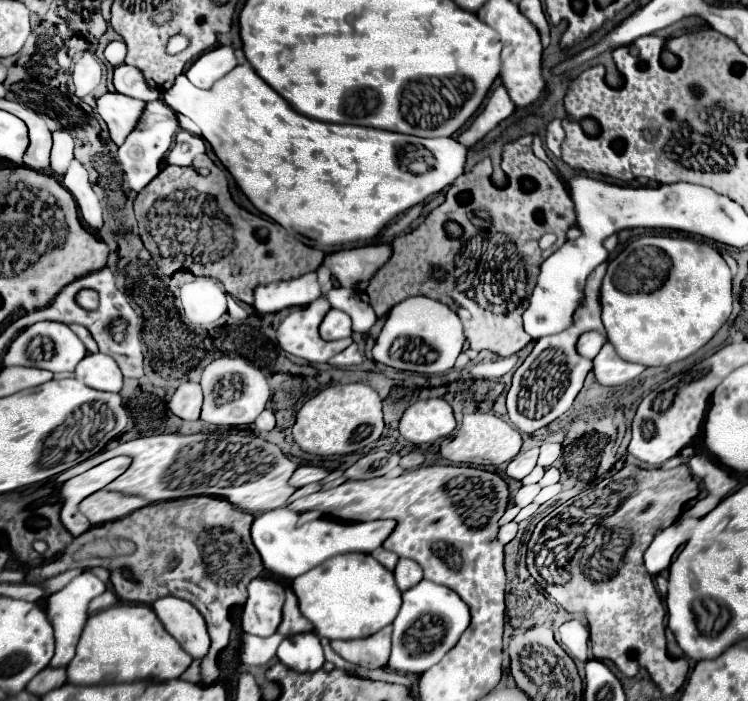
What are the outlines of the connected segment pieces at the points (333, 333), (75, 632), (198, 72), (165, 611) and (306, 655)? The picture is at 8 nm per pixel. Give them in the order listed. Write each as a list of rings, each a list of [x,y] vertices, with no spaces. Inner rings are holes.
[[[330,309],[320,325],[320,335],[326,341],[334,341],[334,339],[344,339],[352,335],[352,321],[344,311],[338,309]]]
[[[82,571],[78,577],[74,577],[62,591],[54,593],[52,597],[46,599],[46,613],[52,621],[54,627],[54,635],[56,635],[56,655],[50,661],[50,667],[66,667],[76,651],[76,643],[80,639],[80,631],[88,619],[88,603],[106,591],[106,585],[90,571]]]
[[[220,45],[216,49],[206,51],[204,55],[200,55],[186,71],[186,77],[196,87],[210,89],[218,79],[222,79],[236,65],[238,65],[238,61],[236,61],[234,49],[230,45]]]
[[[162,597],[152,603],[152,611],[194,659],[202,659],[208,653],[210,635],[206,631],[206,621],[192,603],[178,597]]]
[[[300,633],[292,639],[284,639],[278,647],[278,659],[294,671],[318,671],[324,665],[324,653],[314,633]]]

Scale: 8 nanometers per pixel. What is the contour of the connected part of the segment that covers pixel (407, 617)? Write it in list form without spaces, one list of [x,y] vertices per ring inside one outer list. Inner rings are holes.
[[[422,579],[414,589],[426,591],[406,591],[402,593],[402,605],[416,607],[416,603],[436,603],[420,605],[420,613],[398,613],[392,623],[392,655],[390,657],[444,657],[460,639],[470,623],[468,605],[448,587]]]

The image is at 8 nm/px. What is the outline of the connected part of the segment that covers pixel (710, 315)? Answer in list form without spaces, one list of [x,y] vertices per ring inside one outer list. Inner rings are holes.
[[[640,237],[610,261],[600,289],[602,321],[616,353],[630,363],[660,367],[704,347],[732,313],[732,273],[708,243],[682,237]]]

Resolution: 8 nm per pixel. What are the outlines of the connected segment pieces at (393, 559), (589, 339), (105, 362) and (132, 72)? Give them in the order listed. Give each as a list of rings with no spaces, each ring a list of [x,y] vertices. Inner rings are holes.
[[[378,547],[378,549],[374,549],[372,551],[372,557],[380,563],[380,565],[384,565],[386,569],[394,569],[396,567],[396,563],[398,563],[398,555],[396,553],[392,553],[392,551],[386,551],[384,547]]]
[[[588,331],[578,339],[578,353],[588,359],[594,359],[600,353],[600,349],[604,347],[604,343],[606,343],[606,337],[602,333]]]
[[[102,353],[86,355],[76,367],[76,379],[84,385],[98,389],[98,391],[120,391],[122,387],[122,373],[112,357]]]
[[[126,63],[114,69],[114,87],[118,93],[140,99],[140,101],[152,101],[160,97],[160,91],[150,87],[136,67]]]

